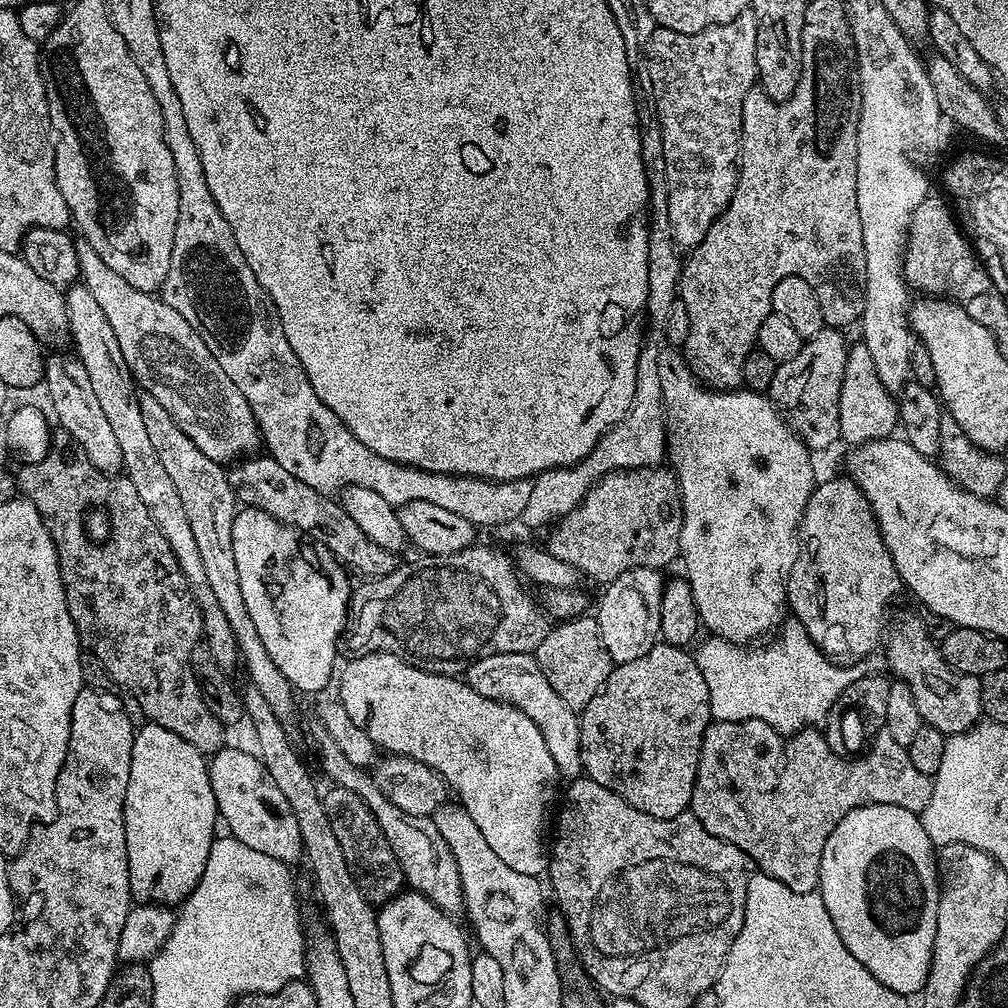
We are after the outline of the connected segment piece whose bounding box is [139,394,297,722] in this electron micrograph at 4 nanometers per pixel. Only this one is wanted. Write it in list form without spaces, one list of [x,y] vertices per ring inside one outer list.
[[[144,394],[139,399],[147,435],[155,447],[159,461],[163,463],[163,468],[170,474],[170,479],[178,490],[183,509],[186,510],[187,521],[190,522],[191,532],[194,534],[195,544],[198,545],[206,579],[211,590],[214,590],[218,606],[222,608],[227,621],[230,622],[230,628],[237,642],[239,659],[248,671],[247,683],[262,693],[262,698],[266,698],[270,710],[280,721],[288,722],[292,711],[296,708],[297,697],[294,695],[293,686],[284,677],[282,670],[274,666],[270,654],[266,654],[266,646],[262,646],[262,638],[258,638],[258,630],[254,630],[254,621],[250,619],[250,613],[246,611],[246,602],[242,599],[242,585],[238,582],[238,565],[234,562],[232,538],[238,501],[236,495],[232,493],[228,473],[221,465],[206,458],[206,454],[202,454],[202,450],[198,450],[198,446],[194,446],[194,442],[186,438],[182,426],[178,426],[178,422],[170,418],[170,414],[162,406],[162,402],[158,402],[158,398]]]

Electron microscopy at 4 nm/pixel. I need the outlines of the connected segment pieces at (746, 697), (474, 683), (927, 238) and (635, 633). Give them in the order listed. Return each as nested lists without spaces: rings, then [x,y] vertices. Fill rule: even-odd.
[[[795,618],[785,619],[775,636],[776,640],[764,642],[769,644],[745,646],[709,635],[708,640],[701,639],[695,645],[696,668],[708,687],[713,721],[761,720],[781,734],[802,732],[809,726],[823,725],[842,690],[862,675],[859,663],[841,666],[825,656]]]
[[[533,653],[490,654],[469,664],[462,676],[471,688],[478,690],[478,694],[520,708],[522,714],[526,714],[526,718],[538,726],[542,739],[546,742],[546,750],[550,750],[550,758],[554,760],[554,766],[561,777],[576,778],[581,775],[580,722],[577,713],[566,706],[558,694],[554,694],[554,686],[546,682],[546,674],[542,674]]]
[[[929,194],[912,212],[902,255],[904,283],[928,298],[963,302],[990,291],[990,272],[962,231],[953,209],[940,196]]]
[[[631,568],[614,578],[603,589],[600,605],[594,608],[600,641],[610,654],[613,665],[634,662],[650,651],[660,635],[660,607],[666,583],[655,568]]]

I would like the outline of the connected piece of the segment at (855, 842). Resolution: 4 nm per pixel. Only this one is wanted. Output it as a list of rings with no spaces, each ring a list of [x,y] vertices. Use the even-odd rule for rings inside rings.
[[[867,804],[850,810],[836,823],[830,838],[826,838],[820,859],[818,891],[846,950],[850,950],[882,986],[905,998],[911,997],[911,992],[912,995],[919,993],[932,961],[940,901],[938,860],[923,819],[902,806],[889,804]]]

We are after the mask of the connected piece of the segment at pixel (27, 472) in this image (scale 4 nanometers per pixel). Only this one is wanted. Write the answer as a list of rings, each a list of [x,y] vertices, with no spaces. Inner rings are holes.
[[[63,430],[52,432],[51,445],[41,460],[33,464],[24,462],[21,465],[21,468],[17,467],[15,469],[16,487],[21,497],[34,502],[38,514],[42,514],[42,518],[54,538],[54,546],[60,559],[60,577],[64,583],[64,593],[66,594],[66,602],[70,610],[70,618],[74,622],[81,645],[91,655],[98,658],[98,662],[103,666],[105,672],[108,673],[111,683],[113,685],[115,683],[121,684],[128,691],[127,695],[138,702],[145,721],[170,730],[170,734],[178,734],[178,738],[190,742],[190,746],[194,746],[198,751],[205,754],[214,753],[219,748],[225,747],[224,732],[226,732],[226,725],[218,718],[214,718],[214,714],[210,714],[210,710],[198,690],[198,682],[190,670],[190,654],[194,650],[194,646],[201,643],[202,640],[203,618],[200,614],[200,608],[192,597],[191,591],[187,586],[187,580],[183,576],[178,562],[175,560],[174,552],[170,548],[169,542],[162,536],[158,526],[155,525],[154,520],[150,516],[150,510],[142,504],[138,492],[134,490],[134,483],[128,480],[128,477],[124,474],[109,474],[97,470],[88,461],[86,454],[78,446],[78,442],[74,442],[72,435]],[[96,518],[100,518],[103,530],[108,532],[108,537],[101,544],[92,544],[92,536],[88,533],[93,530]]]

